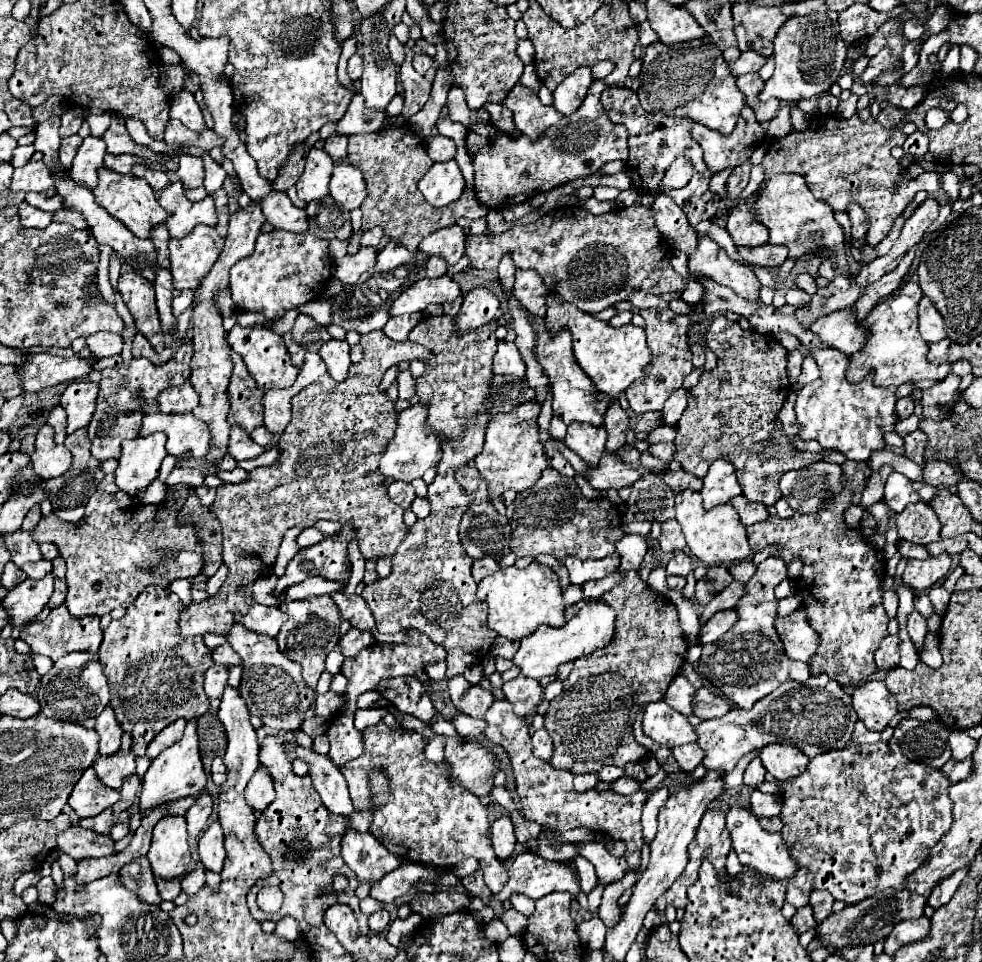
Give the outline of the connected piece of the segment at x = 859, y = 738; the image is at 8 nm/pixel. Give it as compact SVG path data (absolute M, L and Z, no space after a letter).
M863 721L855 723L855 731L853 731L853 741L855 743L877 743L881 739L881 733L873 733L869 731Z

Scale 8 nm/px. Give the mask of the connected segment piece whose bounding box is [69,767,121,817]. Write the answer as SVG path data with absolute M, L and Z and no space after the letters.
M89 767L77 781L69 797L69 805L77 811L79 817L95 817L97 813L103 813L105 809L113 807L119 801L119 797L119 791L113 791L107 785L103 785L93 767Z

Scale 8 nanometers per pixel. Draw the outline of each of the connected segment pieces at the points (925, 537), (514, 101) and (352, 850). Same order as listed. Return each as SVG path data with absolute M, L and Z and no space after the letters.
M925 501L909 503L903 513L895 515L895 519L899 527L899 537L909 543L929 545L941 539L941 523Z
M517 83L509 97L505 97L503 105L513 111L513 121L517 129L523 131L529 139L537 139L541 133L545 133L547 127L561 121L561 113L557 113L553 107L543 105L535 91L527 89L523 83Z
M353 827L345 829L345 837L341 841L341 857L357 875L359 883L379 881L401 865L399 857L389 853L373 835L359 833Z

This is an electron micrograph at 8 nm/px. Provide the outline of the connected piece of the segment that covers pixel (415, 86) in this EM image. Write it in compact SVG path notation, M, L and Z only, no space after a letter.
M406 45L404 47L406 57L401 63L401 69L399 69L399 79L401 79L403 95L405 95L405 105L403 105L403 113L401 115L405 119L409 119L417 111L421 111L423 105L427 103L429 93L431 93L431 83L413 69L413 65L411 65L413 50Z

